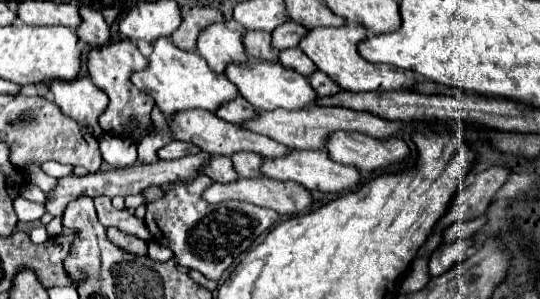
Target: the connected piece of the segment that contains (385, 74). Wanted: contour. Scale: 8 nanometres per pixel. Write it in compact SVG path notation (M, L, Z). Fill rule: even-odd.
M338 26L338 28L312 28L300 40L300 50L316 64L316 68L328 74L342 90L348 92L384 92L384 90L404 90L414 86L414 74L410 70L396 70L396 66L370 64L358 54L358 42L366 38L362 26Z

